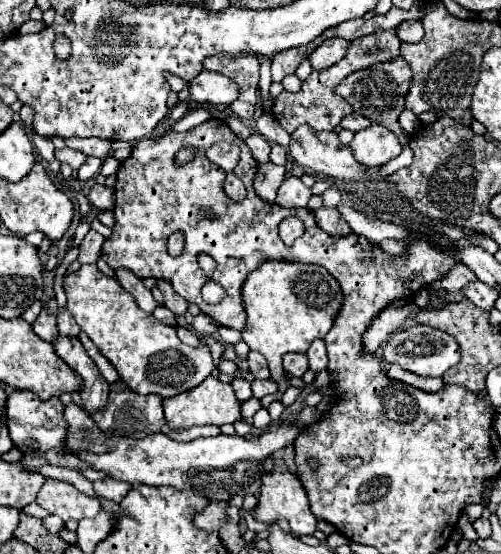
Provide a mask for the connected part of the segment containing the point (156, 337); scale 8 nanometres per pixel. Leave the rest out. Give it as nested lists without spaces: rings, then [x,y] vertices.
[[[82,265],[64,279],[68,309],[80,329],[92,339],[98,351],[114,365],[118,377],[136,393],[156,393],[174,397],[200,385],[214,369],[210,351],[184,345],[174,327],[156,321],[144,313],[134,297],[114,279],[104,275],[96,265]]]

